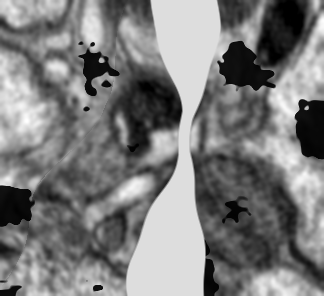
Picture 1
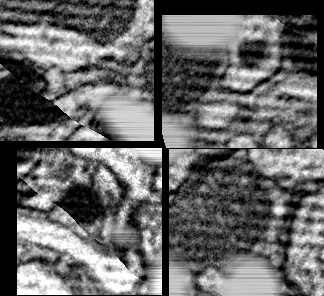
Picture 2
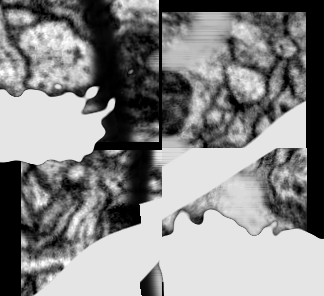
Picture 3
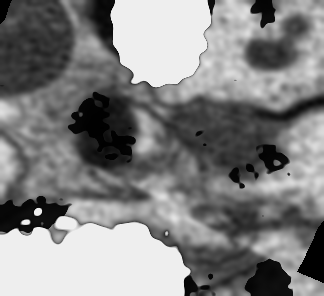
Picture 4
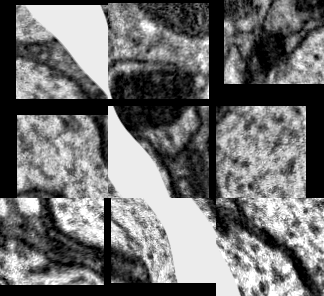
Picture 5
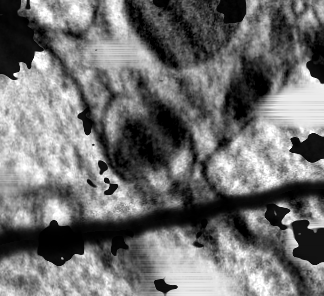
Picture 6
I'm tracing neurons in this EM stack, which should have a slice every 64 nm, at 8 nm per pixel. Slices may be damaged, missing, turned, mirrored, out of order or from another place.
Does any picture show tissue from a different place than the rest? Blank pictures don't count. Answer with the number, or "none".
3

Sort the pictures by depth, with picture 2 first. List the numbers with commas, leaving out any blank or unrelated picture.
2, 1, 4, 6, 5

